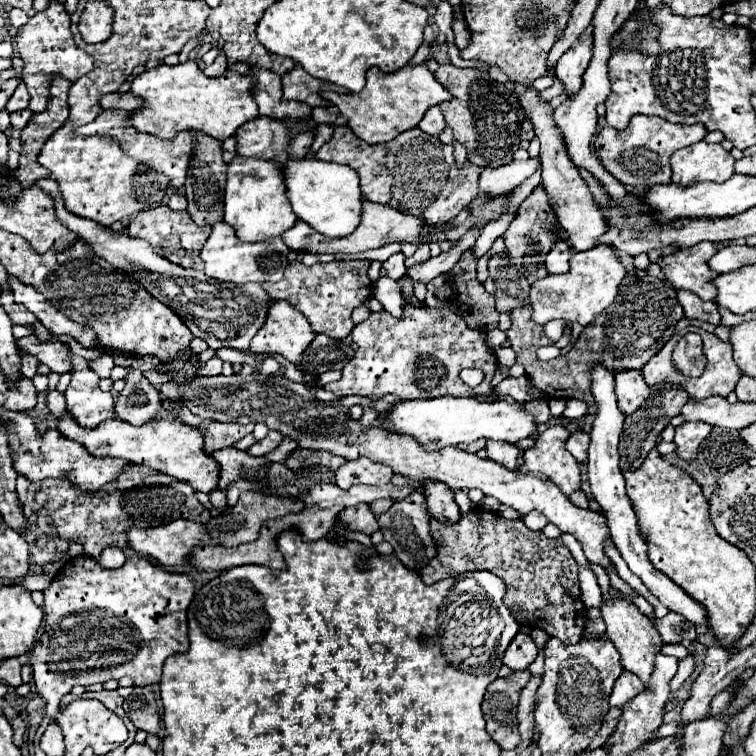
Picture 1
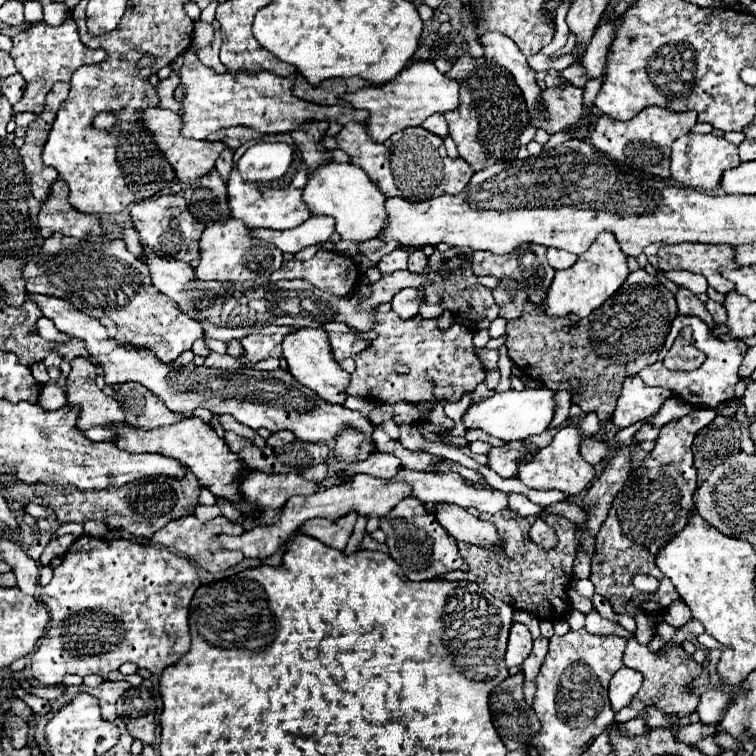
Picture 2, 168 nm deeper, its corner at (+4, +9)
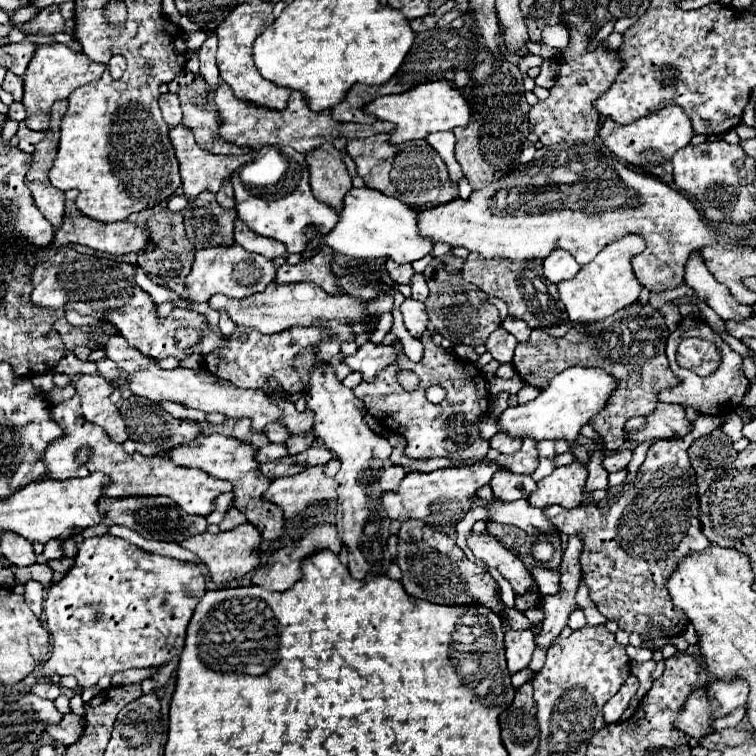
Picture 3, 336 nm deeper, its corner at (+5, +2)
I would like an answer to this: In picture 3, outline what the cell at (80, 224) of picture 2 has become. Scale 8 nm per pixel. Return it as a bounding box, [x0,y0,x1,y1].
[51,190,151,254]

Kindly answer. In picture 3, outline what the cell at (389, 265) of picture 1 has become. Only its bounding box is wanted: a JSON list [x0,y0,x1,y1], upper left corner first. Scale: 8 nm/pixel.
[385,260,413,284]

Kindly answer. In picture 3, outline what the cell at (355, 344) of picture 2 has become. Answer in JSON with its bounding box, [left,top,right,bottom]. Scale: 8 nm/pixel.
[343,342,395,382]

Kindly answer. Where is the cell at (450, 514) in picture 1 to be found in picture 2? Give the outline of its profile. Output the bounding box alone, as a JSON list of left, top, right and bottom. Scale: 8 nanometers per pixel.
[434,503,502,551]

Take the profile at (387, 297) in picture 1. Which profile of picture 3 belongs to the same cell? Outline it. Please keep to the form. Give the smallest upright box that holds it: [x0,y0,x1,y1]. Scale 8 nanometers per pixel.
[399,298,429,338]

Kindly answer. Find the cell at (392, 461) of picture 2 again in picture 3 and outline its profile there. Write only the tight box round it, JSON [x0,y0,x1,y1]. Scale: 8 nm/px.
[379,466,407,490]

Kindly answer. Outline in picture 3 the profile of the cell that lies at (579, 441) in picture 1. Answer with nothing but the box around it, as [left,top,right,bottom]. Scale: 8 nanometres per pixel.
[603,448,631,472]

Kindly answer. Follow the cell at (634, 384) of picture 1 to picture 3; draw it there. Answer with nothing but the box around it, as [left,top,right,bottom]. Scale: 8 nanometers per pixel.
[625,402,691,440]

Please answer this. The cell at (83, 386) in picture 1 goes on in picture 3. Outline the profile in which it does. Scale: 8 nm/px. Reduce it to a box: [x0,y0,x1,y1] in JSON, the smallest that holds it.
[75,374,127,442]

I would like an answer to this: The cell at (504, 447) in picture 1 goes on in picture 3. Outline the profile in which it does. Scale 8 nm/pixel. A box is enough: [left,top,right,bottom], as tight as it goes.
[491,468,537,502]

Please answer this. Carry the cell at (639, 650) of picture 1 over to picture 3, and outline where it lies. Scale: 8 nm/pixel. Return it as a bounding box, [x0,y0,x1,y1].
[675,688,713,740]

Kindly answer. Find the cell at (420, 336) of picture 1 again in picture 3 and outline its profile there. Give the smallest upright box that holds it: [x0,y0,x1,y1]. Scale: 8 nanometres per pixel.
[353,332,489,460]

